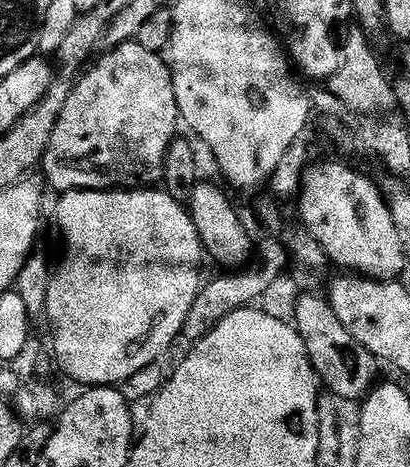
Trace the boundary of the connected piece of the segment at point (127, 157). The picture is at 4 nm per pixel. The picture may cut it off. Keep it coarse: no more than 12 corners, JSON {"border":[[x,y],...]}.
{"border":[[136,39],[98,56],[55,123],[58,194],[165,176],[170,66]]}

